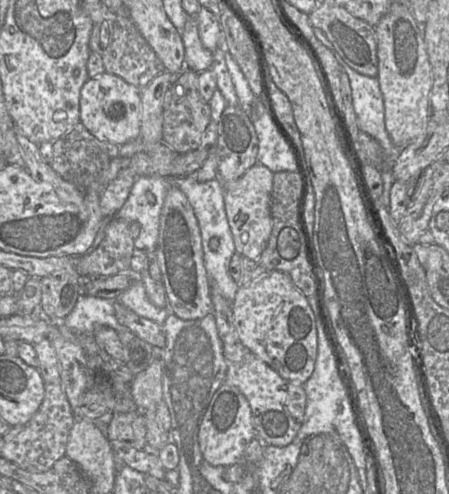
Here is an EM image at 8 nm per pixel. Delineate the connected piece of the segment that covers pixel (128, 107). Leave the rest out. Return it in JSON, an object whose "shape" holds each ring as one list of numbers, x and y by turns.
{"shape":[[108,72,88,78,80,91,80,122,97,137,105,138,118,146,135,140,140,135,140,91,119,76]]}

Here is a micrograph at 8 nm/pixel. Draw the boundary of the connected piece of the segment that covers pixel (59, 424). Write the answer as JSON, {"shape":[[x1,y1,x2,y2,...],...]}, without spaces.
{"shape":[[45,384,44,399,33,417,26,424,12,426,3,437,1,457,28,472,46,472,66,456,69,435,76,421,62,385]]}

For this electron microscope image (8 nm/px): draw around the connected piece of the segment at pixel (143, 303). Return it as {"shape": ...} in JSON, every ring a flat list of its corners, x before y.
{"shape":[[133,280,130,287,116,301,139,316,152,320,160,325,163,325,170,315,170,308,168,306,158,308,149,301,145,286,141,280]]}

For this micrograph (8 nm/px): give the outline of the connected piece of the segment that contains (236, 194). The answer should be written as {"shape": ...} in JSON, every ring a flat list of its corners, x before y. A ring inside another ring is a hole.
{"shape":[[256,163,240,178,225,184,224,200,236,252,256,260,265,250,272,232,271,193,274,173]]}

